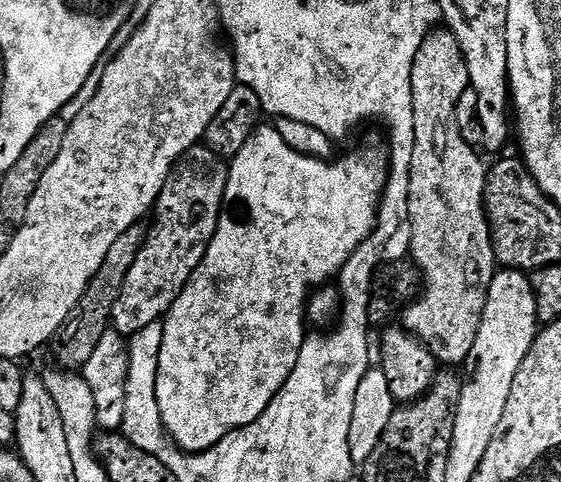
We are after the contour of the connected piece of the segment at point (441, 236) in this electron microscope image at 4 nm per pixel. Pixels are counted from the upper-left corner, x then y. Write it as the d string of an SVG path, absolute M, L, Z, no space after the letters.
M448 30L431 32L416 54L416 62L412 62L412 110L416 142L410 167L408 252L409 255L414 255L412 260L424 287L417 299L405 309L404 327L430 349L439 365L446 364L442 366L462 366L470 357L472 342L476 342L476 334L480 330L486 295L496 271L490 242L490 223L486 221L484 204L488 164L470 149L470 144L462 137L462 128L458 125L458 103L465 92L467 95L469 88L470 75L466 56L460 50L460 42L456 42L456 38Z

